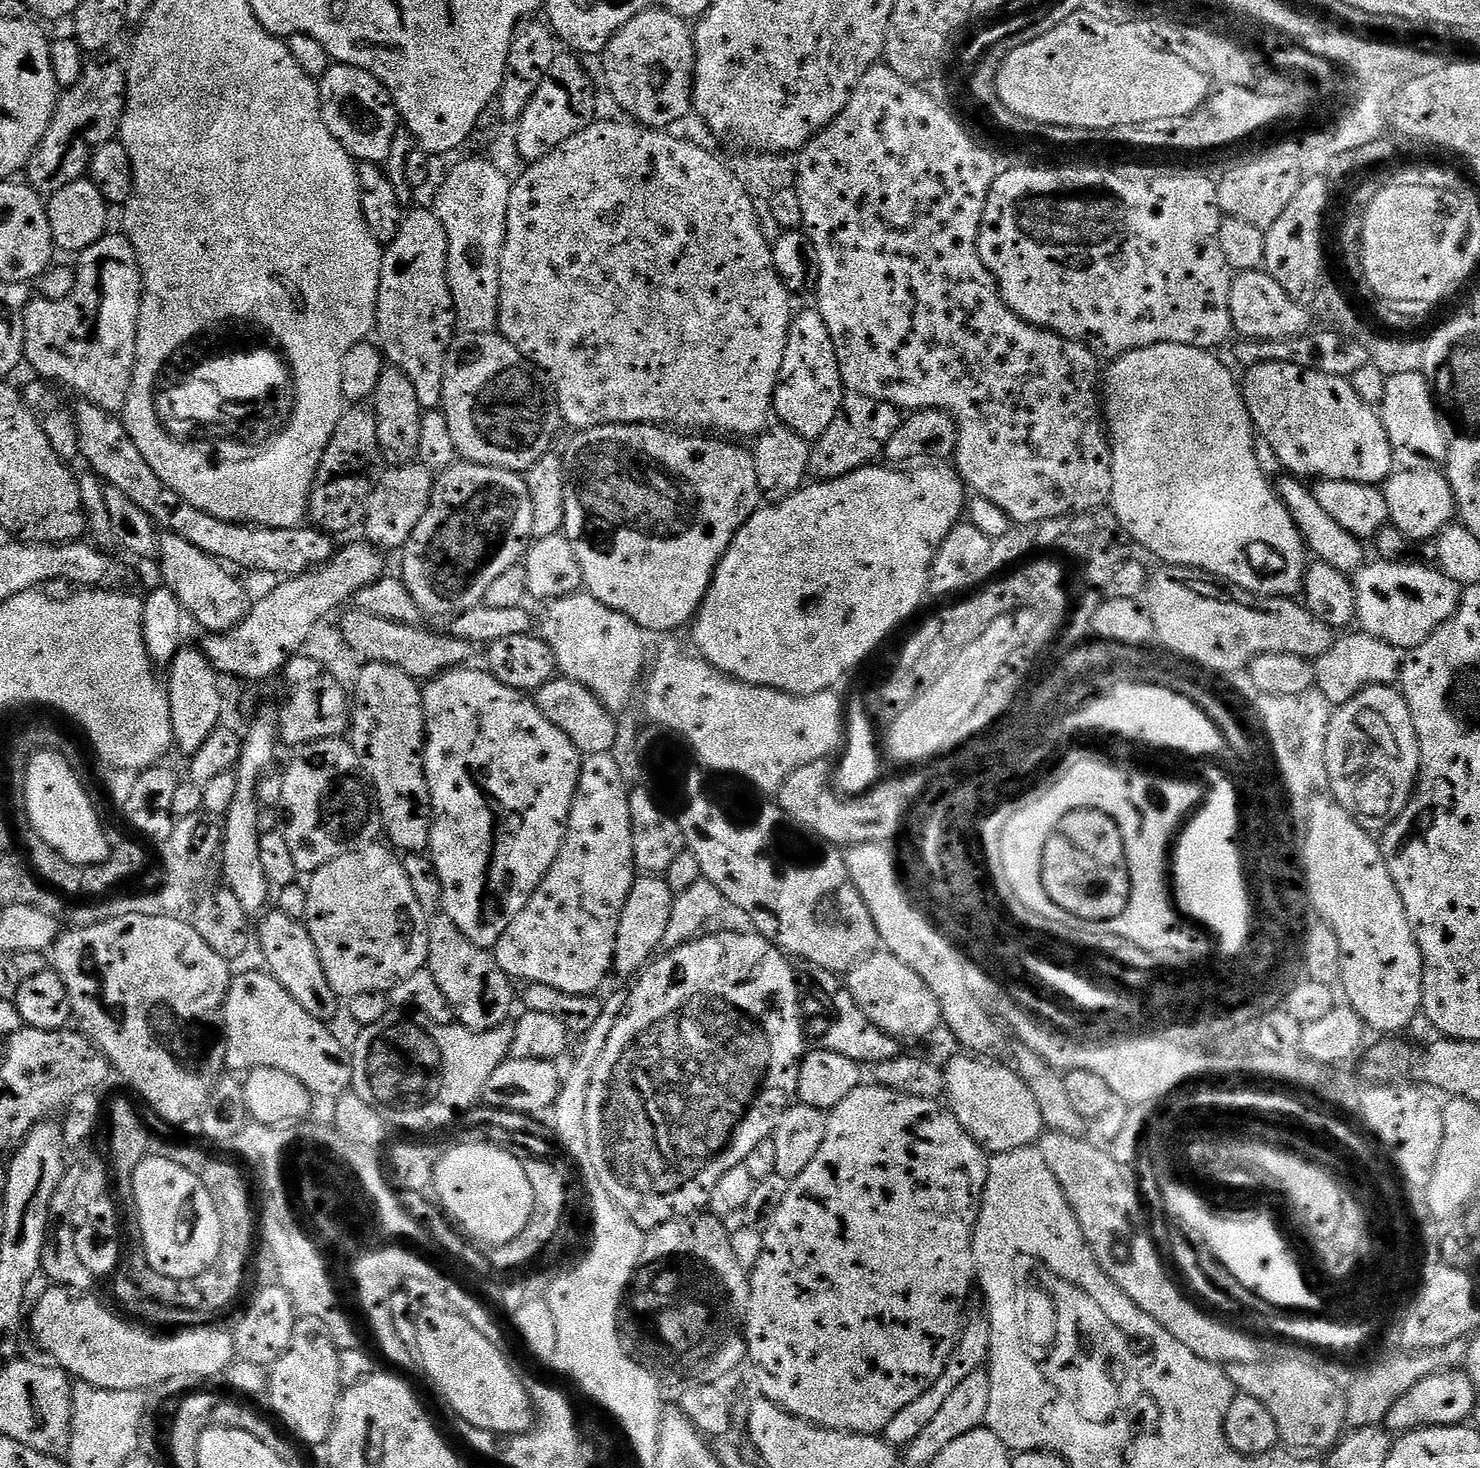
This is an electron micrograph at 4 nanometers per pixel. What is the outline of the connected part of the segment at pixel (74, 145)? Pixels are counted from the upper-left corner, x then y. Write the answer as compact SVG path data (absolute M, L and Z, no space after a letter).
M100 60L97 64L89 63L84 69L82 78L73 88L67 89L56 101L56 113L42 138L26 169L27 183L34 191L51 194L62 190L62 186L70 186L70 182L81 179L89 171L89 164L96 150L104 143L117 139L120 123L124 117L124 107L128 101L128 77L123 63L115 64L112 60Z

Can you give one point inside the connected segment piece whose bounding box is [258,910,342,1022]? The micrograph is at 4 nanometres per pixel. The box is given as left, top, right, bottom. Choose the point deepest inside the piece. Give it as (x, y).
(290, 956)

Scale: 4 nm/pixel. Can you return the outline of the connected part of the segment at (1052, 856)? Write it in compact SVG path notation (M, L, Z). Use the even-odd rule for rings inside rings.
M1076 806L1076 808L1068 810L1062 818L1064 818L1064 824L1058 828L1054 824L1052 830L1048 832L1048 836L1046 836L1048 850L1040 856L1048 864L1046 874L1042 878L1042 892L1046 894L1048 902L1054 904L1052 888L1056 888L1056 890L1068 890L1068 888L1078 890L1080 888L1080 890L1084 890L1086 896L1088 896L1088 892L1094 896L1104 896L1104 894L1108 894L1108 886L1126 886L1126 900L1119 905L1122 914L1126 914L1126 906L1132 904L1132 898L1134 898L1136 869L1134 864L1124 864L1128 855L1126 854L1126 841L1118 834L1118 816L1112 816L1110 812L1096 808L1096 806ZM1116 874L1124 874L1124 876L1120 880L1110 880L1110 878L1116 878Z

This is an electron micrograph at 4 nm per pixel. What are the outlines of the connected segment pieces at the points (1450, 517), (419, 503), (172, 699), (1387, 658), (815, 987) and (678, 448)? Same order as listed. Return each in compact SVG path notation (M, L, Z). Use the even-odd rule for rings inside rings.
M1393 471L1384 481L1382 491L1388 507L1388 518L1391 527L1402 530L1402 534L1410 542L1416 540L1435 541L1445 528L1453 523L1457 515L1456 499L1447 475L1443 471L1409 472Z
M420 463L389 467L376 482L376 489L368 503L368 513L364 516L362 532L365 532L367 543L374 548L403 549L404 543L414 534L418 522L422 522L422 514L432 501L433 473L423 468Z
M181 647L176 657L172 659L167 669L166 687L168 701L170 702L170 722L172 723L172 739L177 749L185 752L185 757L192 757L201 749L214 734L214 730L220 727L222 718L222 692L219 689L220 673L210 666L206 654L199 647Z
M1352 630L1347 634L1337 635L1330 650L1316 657L1314 667L1315 687L1331 705L1339 706L1350 702L1350 698L1354 698L1372 684L1395 685L1402 676L1402 652L1392 644L1387 644L1382 638L1363 630Z
M804 964L802 972L803 970L812 979L812 992L816 995L817 1006L820 1007L814 1009L812 1014L810 1012L810 1019L806 1024L807 1035L817 1049L842 1054L861 1066L875 1066L901 1055L901 1043L868 1021L858 1002L854 1002L845 981L837 973L822 970L822 966L813 964Z
M607 424L606 426L598 426L597 428L586 428L575 433L576 436L568 444L568 449L563 449L564 473L566 474L566 518L564 519L563 535L567 536L570 546L574 546L574 554L578 554L578 562L582 566L582 578L584 579L584 588L594 598L598 598L598 602L602 602L606 606L610 606L610 610L626 614L626 618L630 618L639 628L652 632L672 632L675 628L691 625L696 619L696 614L700 610L700 604L706 598L708 587L712 584L712 579L716 573L716 568L722 562L722 558L726 554L726 550L730 546L730 542L736 537L736 532L746 523L754 513L762 506L762 497L760 495L760 487L758 486L758 470L754 470L754 458L749 449L739 448L736 444L723 444L723 439L709 438L704 434L681 434L676 430L669 430L667 427L658 424Z

